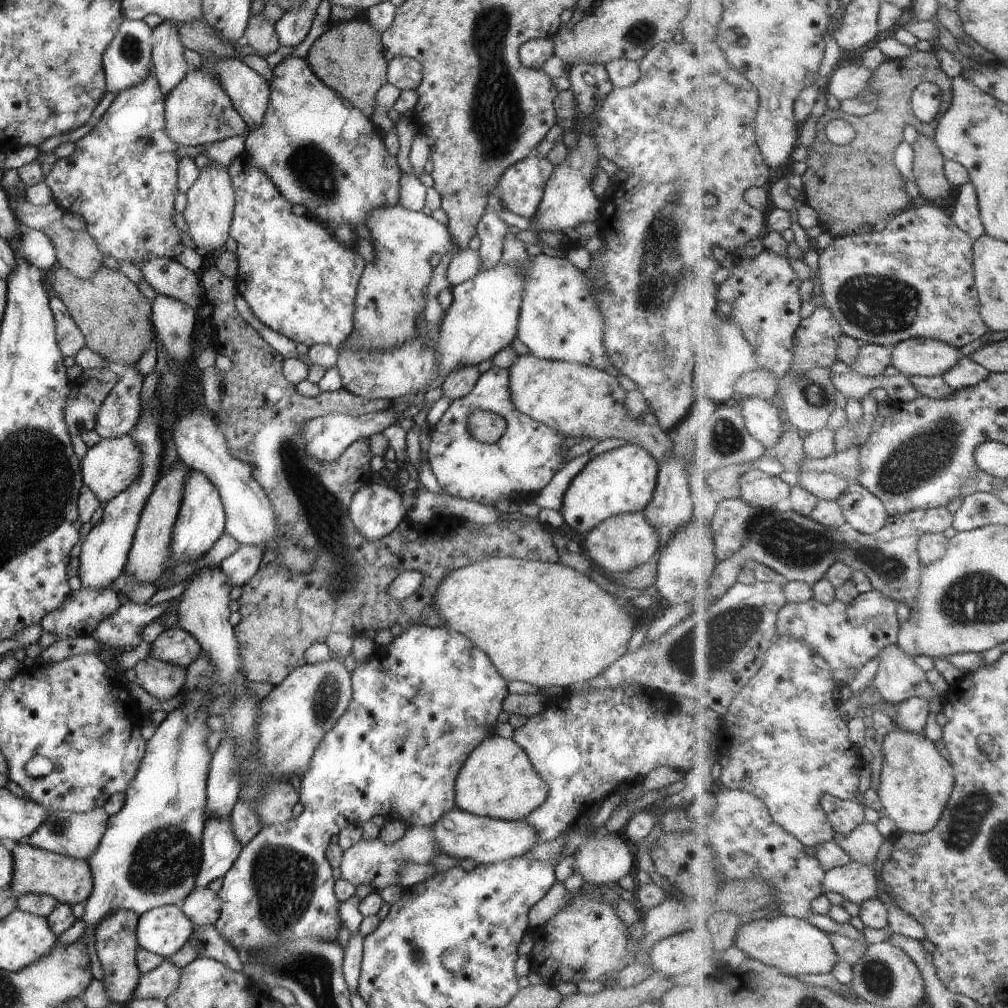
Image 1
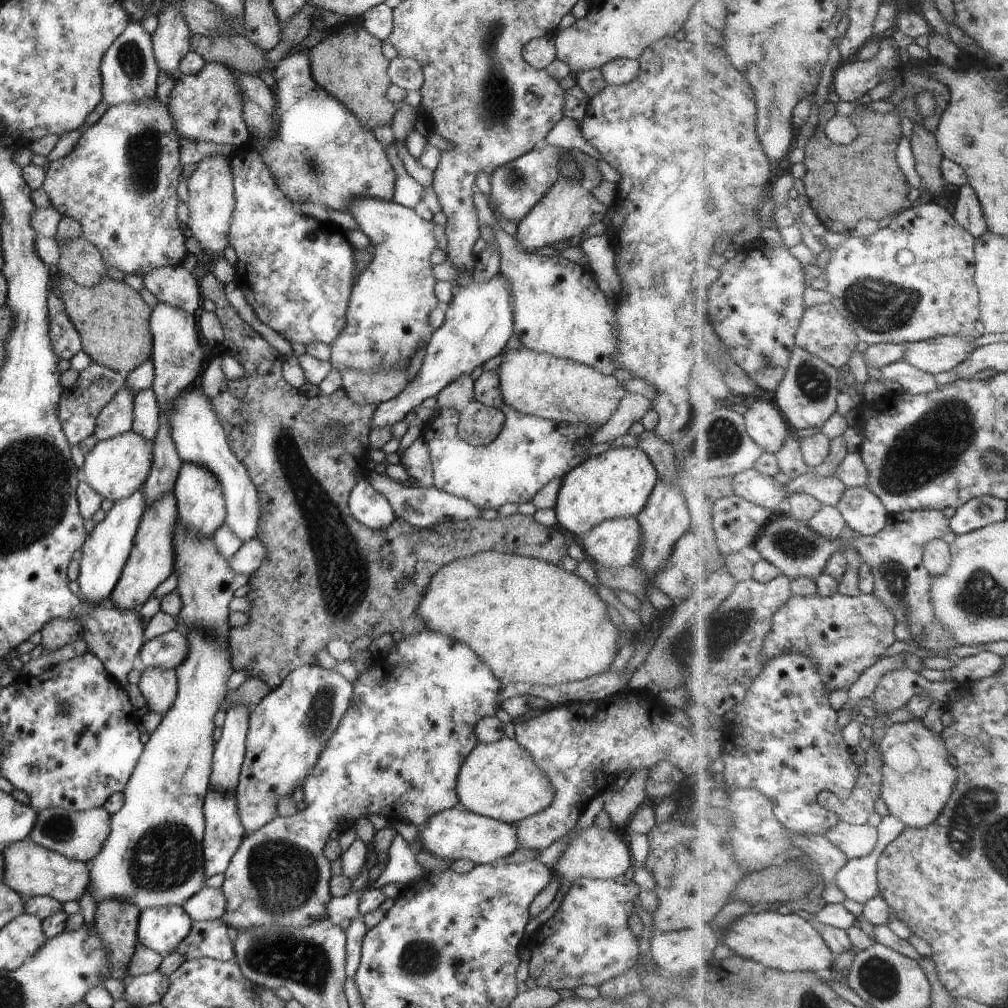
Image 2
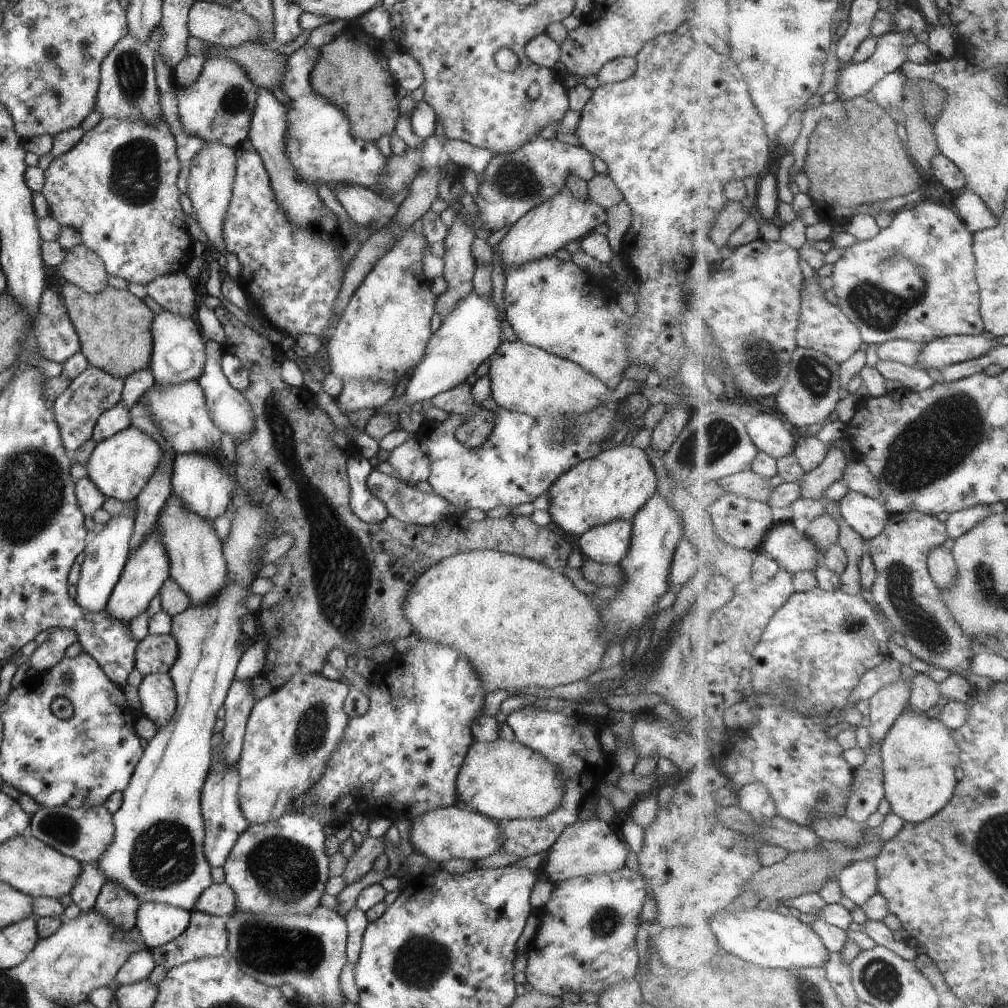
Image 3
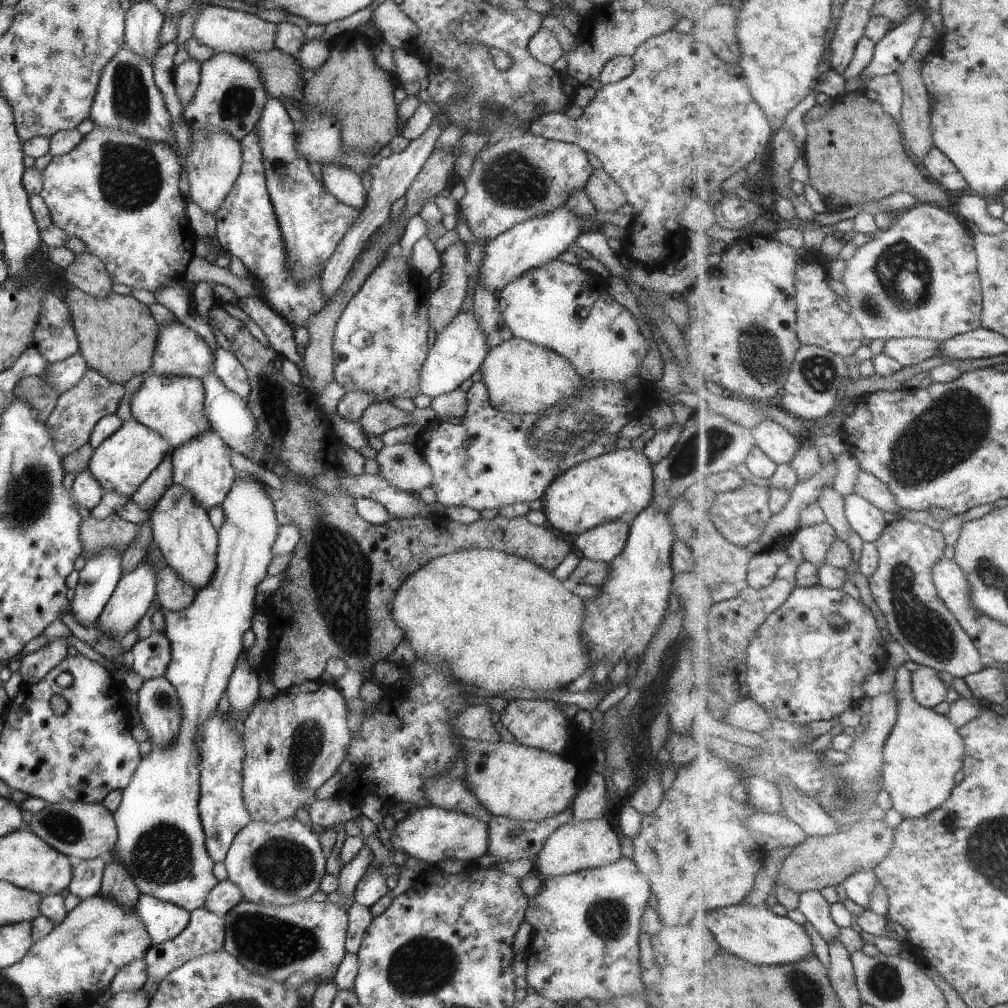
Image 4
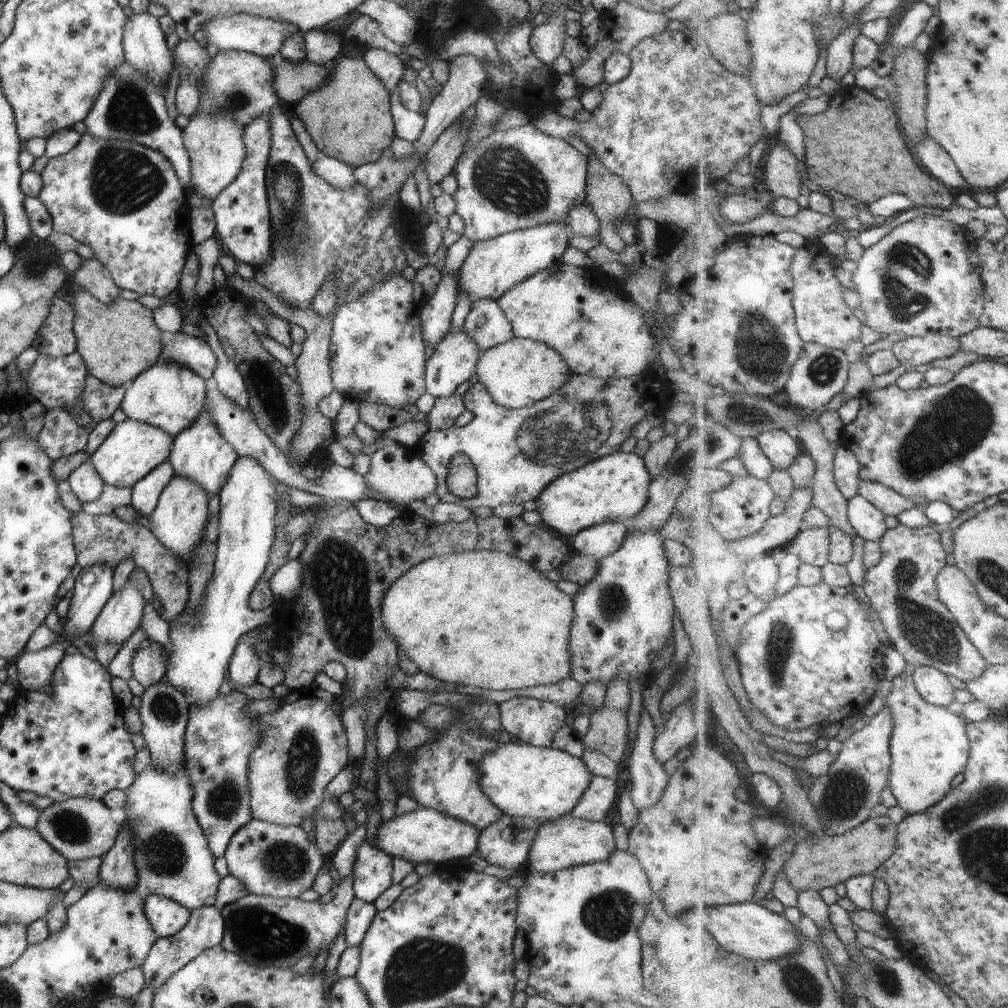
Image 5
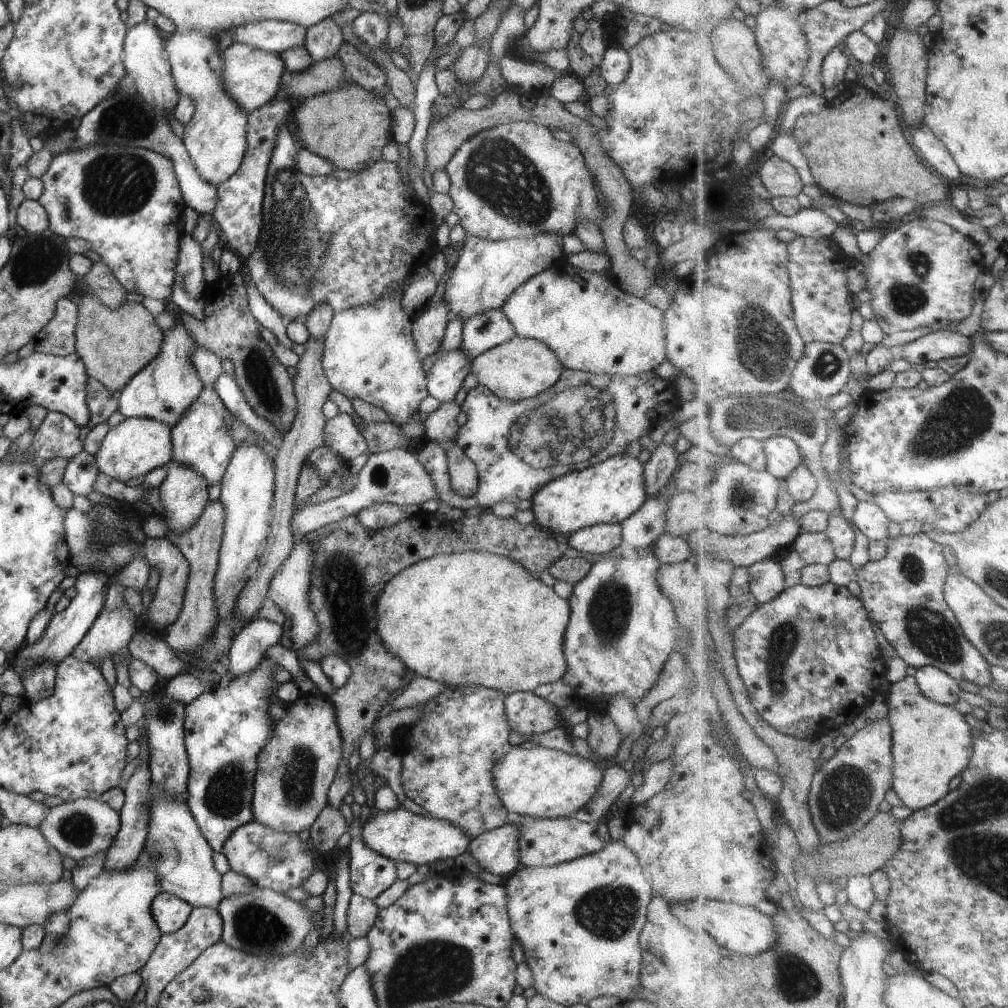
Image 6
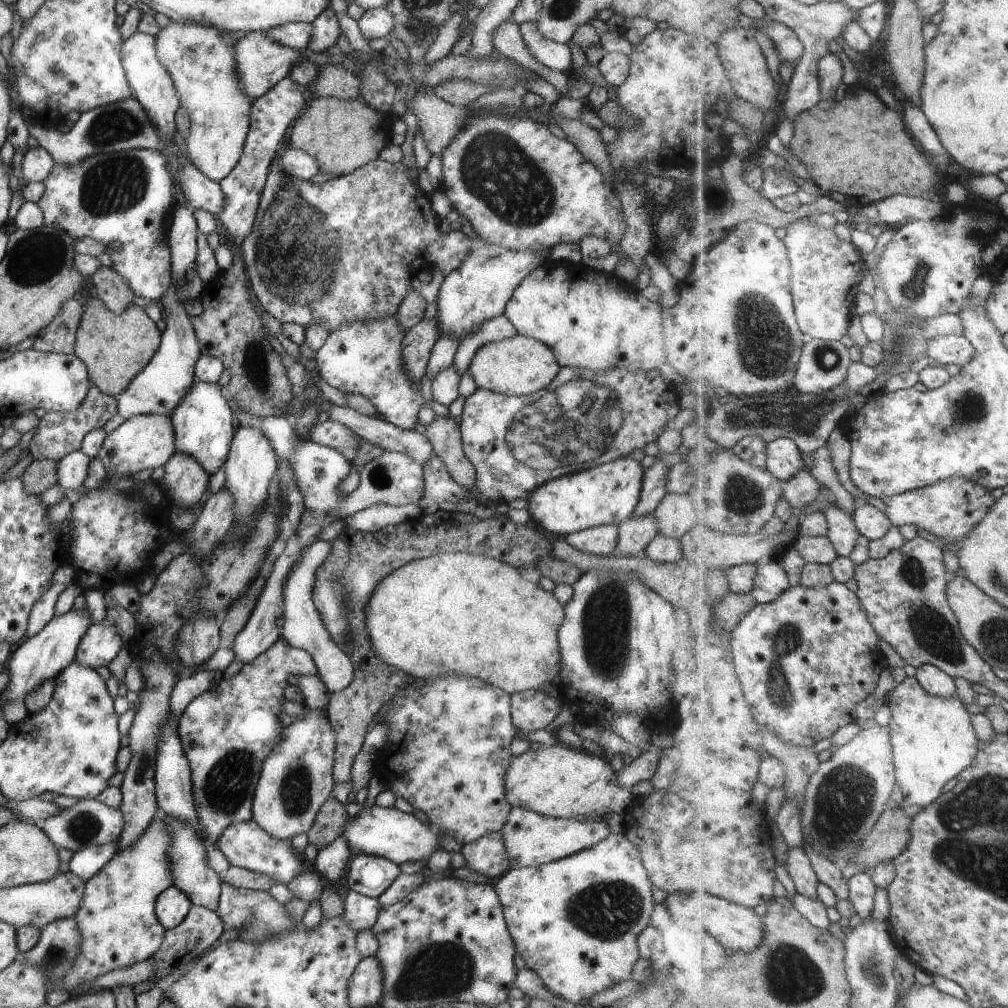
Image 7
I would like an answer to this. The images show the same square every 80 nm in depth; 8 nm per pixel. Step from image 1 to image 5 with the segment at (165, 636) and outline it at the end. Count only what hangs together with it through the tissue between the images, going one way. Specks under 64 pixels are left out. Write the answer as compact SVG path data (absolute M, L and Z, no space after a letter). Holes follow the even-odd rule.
M152 642L148 648L137 649L131 659L131 678L137 680L144 689L158 683L166 673L165 658L167 656L159 643Z

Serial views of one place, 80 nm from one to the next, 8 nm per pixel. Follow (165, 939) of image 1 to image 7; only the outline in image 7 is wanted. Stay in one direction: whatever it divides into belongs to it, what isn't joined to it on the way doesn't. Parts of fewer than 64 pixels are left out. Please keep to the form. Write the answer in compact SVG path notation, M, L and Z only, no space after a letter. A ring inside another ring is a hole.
M169 885L155 897L154 913L157 922L165 930L179 924L190 906L188 896L176 886Z

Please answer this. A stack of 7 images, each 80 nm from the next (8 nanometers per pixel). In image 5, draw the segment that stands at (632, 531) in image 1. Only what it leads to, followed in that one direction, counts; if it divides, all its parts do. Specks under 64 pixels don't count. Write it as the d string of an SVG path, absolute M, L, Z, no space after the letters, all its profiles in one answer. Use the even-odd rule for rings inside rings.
M603 521L575 533L571 546L574 552L598 560L620 548L627 530L621 521Z

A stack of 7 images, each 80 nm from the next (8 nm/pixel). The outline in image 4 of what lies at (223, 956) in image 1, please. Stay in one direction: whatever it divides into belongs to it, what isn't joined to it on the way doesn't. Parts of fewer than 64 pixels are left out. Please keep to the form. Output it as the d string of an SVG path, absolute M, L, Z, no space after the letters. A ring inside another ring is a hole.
M205 907L194 908L190 912L190 919L187 926L169 940L151 944L144 954L144 963L146 964L146 973L153 977L158 983L163 980L173 969L179 968L184 962L203 953L214 951L222 946L224 939L223 916L209 912Z

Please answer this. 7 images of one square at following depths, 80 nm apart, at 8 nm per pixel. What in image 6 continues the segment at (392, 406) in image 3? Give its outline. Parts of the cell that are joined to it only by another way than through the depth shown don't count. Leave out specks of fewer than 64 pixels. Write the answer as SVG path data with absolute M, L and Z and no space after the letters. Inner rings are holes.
M458 348L430 359L425 372L428 395L440 403L449 402L453 401L461 381L470 372L470 361Z

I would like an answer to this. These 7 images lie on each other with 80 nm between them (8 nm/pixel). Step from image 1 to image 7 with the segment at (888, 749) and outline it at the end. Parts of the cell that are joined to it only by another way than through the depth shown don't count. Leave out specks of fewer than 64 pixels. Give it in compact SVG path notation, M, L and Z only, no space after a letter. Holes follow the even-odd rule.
M907 677L887 696L887 703L892 712L890 737L894 750L896 766L896 784L907 803L925 808L934 803L942 794L947 782L958 778L972 764L975 764L980 751L980 741L973 726L967 706L958 697L932 695L923 688L916 677Z

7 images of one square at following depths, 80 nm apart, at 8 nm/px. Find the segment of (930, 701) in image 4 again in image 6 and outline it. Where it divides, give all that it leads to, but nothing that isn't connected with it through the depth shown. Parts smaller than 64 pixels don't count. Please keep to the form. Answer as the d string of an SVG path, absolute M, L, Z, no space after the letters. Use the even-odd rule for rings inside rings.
M927 665L918 669L914 677L924 694L931 700L946 705L957 704L957 701L961 700L959 684L943 669Z

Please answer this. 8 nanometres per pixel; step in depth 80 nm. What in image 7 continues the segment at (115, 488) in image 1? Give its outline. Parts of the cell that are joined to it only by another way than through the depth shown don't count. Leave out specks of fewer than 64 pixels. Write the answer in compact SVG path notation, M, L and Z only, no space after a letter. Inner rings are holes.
M140 414L126 418L110 434L104 436L96 458L99 458L105 470L118 475L129 475L144 468L161 467L175 452L174 430L169 417L158 414Z

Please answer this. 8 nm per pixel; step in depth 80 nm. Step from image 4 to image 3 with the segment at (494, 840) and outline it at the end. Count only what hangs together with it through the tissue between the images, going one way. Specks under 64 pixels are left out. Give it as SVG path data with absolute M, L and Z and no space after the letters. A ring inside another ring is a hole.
M531 703L512 710L506 715L504 722L513 731L514 740L524 744L533 752L538 752L544 759L547 759L556 766L558 775L564 782L564 793L562 794L559 806L545 816L532 819L501 819L500 821L496 821L498 831L502 837L500 847L498 848L499 851L503 851L505 854L515 855L518 858L542 853L555 842L555 839L566 826L573 824L578 819L576 816L577 811L581 808L581 804L585 802L585 798L591 792L595 791L597 784L603 782L604 774L607 768L609 768L609 765L611 765L610 763L613 762L614 752L605 752L599 744L598 730L601 723L603 723L603 719L605 719L604 716L598 720L597 716L594 716L589 709L584 713L578 711L573 713L573 716L569 716L568 714L563 714L563 712L557 713L535 709L531 706Z

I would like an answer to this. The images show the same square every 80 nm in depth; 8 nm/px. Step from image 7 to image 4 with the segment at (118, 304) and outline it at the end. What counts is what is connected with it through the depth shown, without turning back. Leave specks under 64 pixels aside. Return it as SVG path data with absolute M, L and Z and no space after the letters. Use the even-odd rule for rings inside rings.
M91 253L74 255L73 260L64 268L63 276L73 287L100 299L112 291L112 280L104 264Z

